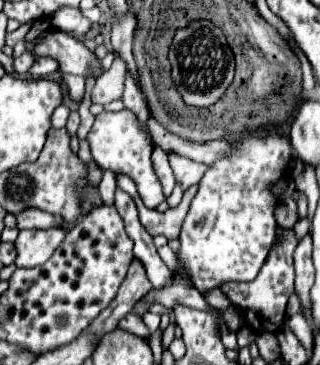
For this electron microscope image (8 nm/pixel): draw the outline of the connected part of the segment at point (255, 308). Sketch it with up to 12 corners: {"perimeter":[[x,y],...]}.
{"perimeter":[[293,230],[251,282],[221,288],[257,332],[283,326],[295,278]]}

